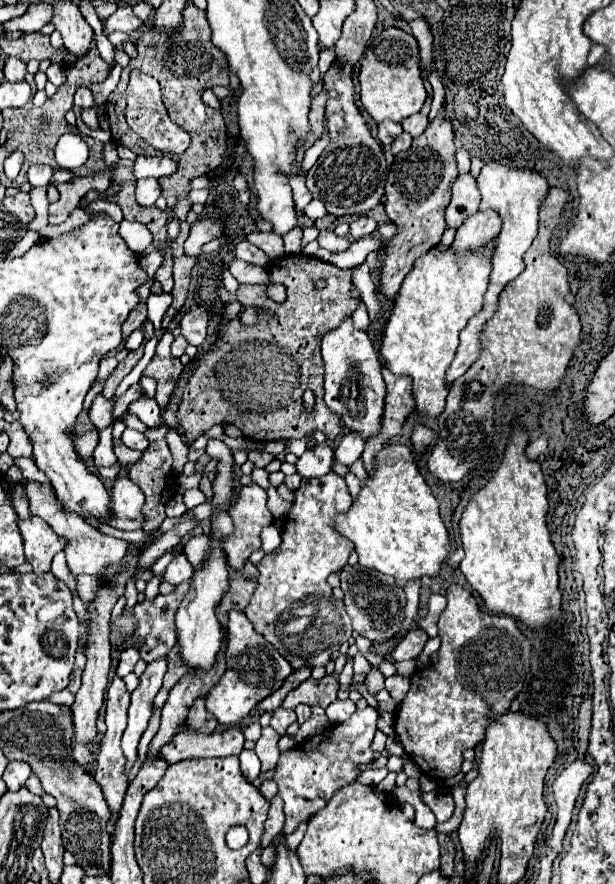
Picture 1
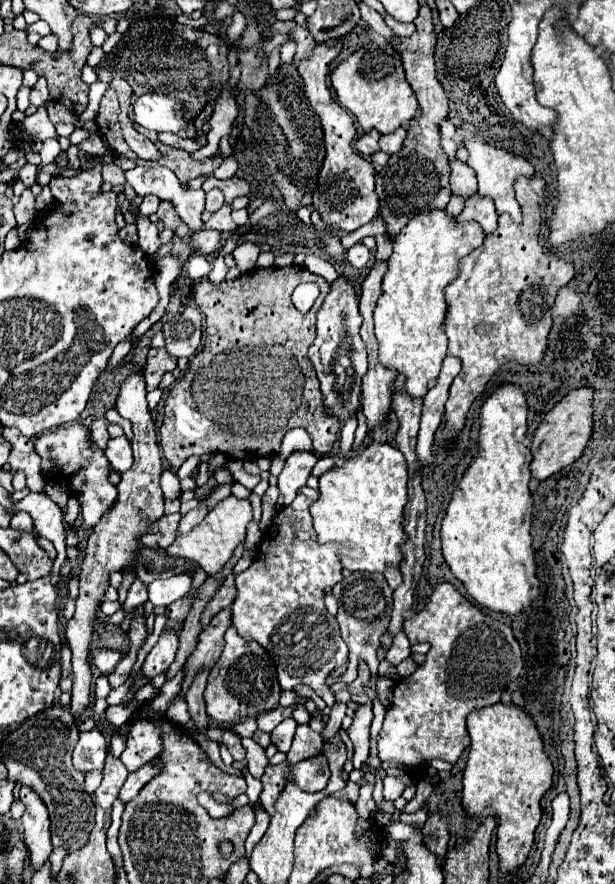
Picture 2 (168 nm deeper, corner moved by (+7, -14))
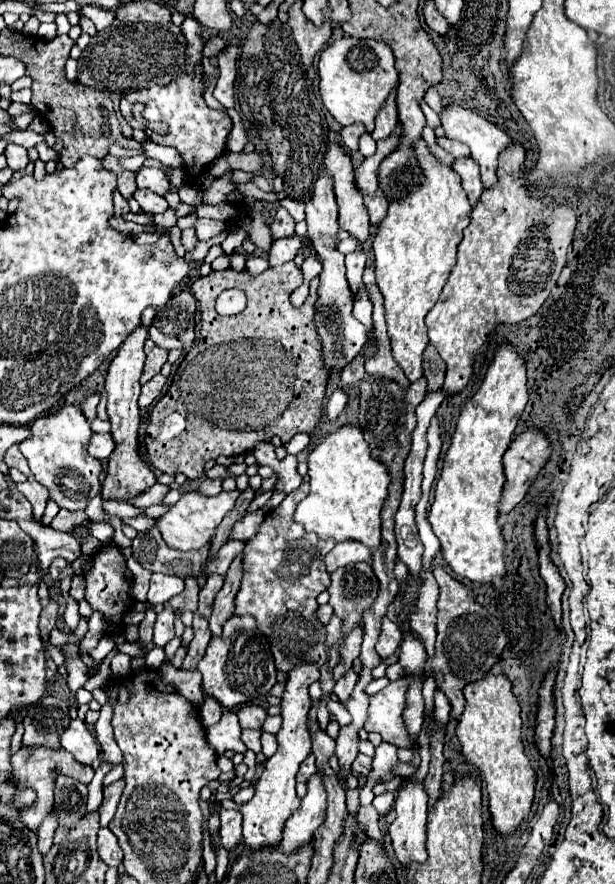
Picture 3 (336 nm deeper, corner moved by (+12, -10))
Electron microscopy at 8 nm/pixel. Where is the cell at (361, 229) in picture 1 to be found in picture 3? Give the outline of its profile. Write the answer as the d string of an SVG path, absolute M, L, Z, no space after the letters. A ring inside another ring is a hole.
M359 248L351 254L345 256L345 266L347 266L347 280L349 280L349 286L353 290L353 294L359 290L359 286L363 284L361 276L363 276L363 270L367 266L367 258L365 258L365 252Z

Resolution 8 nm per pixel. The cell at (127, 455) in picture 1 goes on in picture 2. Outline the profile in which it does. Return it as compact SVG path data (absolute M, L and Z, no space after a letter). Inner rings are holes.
M100 416L98 418L98 422L94 424L94 428L90 428L90 434L92 434L92 440L96 442L96 446L100 448L100 450L104 450L106 448L106 442L110 440L110 436L108 436L108 420L104 418L104 416Z

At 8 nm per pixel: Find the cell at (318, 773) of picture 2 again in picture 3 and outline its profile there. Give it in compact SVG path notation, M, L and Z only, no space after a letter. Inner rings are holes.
M309 756L303 764L301 764L301 770L299 770L299 776L297 776L297 782L309 782L309 778L317 774L317 766L315 766L315 756Z

